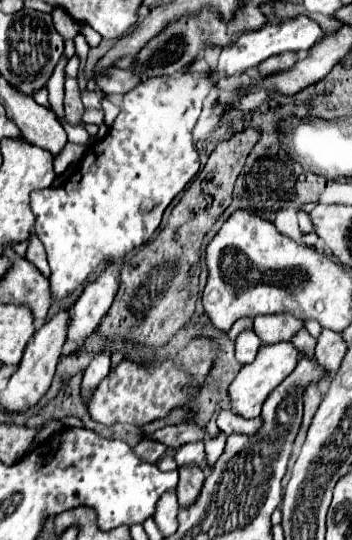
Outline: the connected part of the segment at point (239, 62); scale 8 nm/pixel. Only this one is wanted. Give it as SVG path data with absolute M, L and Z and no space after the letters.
M298 16L278 26L266 24L226 46L218 66L210 74L156 76L130 90L106 138L86 146L82 160L64 184L30 194L30 208L36 216L34 232L46 248L52 270L52 300L58 302L72 294L100 264L124 258L130 250L150 240L166 206L200 168L198 152L192 144L192 130L204 98L220 78L242 74L282 52L306 52L320 36L320 26L308 16Z

